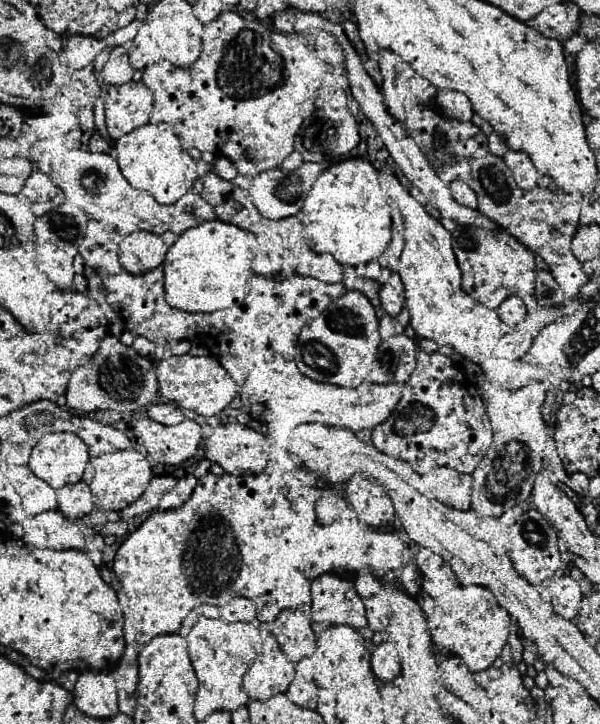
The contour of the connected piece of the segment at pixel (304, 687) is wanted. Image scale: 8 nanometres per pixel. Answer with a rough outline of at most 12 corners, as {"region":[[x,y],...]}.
{"region":[[311,659],[295,665],[287,697],[299,707],[317,707]]}

